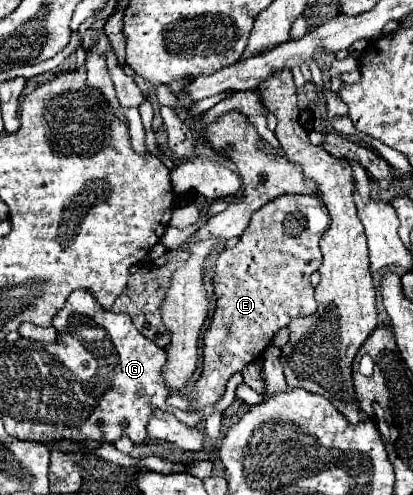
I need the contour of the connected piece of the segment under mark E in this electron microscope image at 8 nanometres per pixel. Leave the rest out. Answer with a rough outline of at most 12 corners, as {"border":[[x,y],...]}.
{"border":[[282,195],[220,253],[196,407],[220,401],[290,319],[328,209]]}

